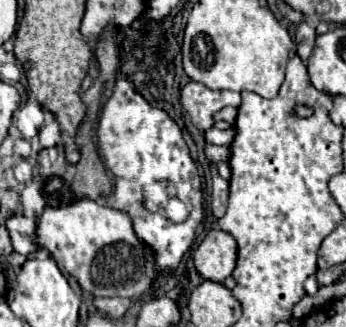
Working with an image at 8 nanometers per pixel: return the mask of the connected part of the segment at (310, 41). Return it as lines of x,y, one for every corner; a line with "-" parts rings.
300,22
296,26
296,36
294,36
294,42
296,42
296,48
298,48
298,56
306,62
310,52
312,52
312,46
314,46
314,40
316,40
316,32
310,24
306,22

